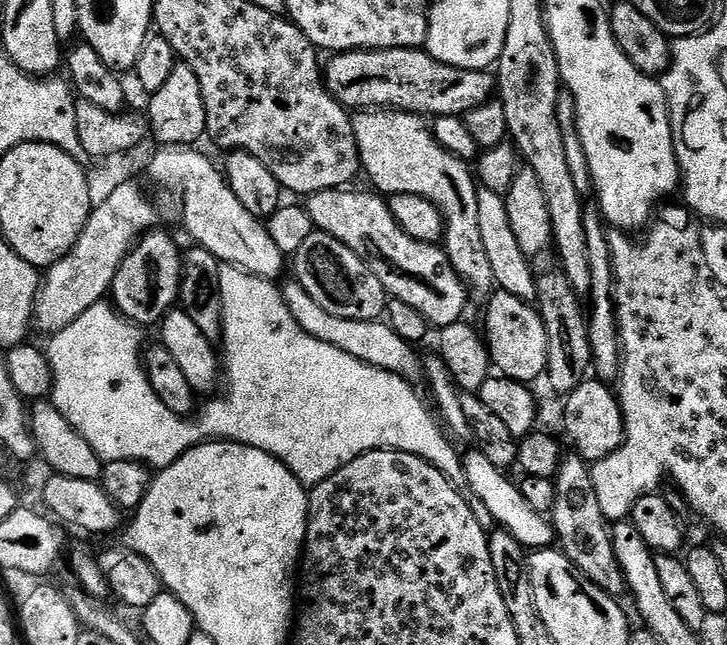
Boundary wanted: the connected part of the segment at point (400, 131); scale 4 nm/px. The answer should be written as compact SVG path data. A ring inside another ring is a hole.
M386 108L360 110L352 116L352 129L360 166L373 184L371 187L385 197L418 194L434 202L444 219L442 247L450 266L475 295L477 292L481 298L487 297L496 279L494 270L490 270L482 234L478 234L478 181L473 169L441 148L432 138L429 121L413 112L393 112Z

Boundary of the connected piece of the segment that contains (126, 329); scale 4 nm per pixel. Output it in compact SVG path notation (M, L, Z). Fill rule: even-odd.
M231 266L221 267L220 301L222 302L222 310L224 311L222 380L223 383L228 383L228 389L225 390L224 396L217 395L215 398L212 398L217 398L217 400L212 400L209 404L201 403L198 411L191 418L174 414L170 410L166 410L166 406L162 406L162 402L158 402L158 394L154 394L154 390L150 390L150 382L144 373L142 349L145 347L146 339L144 340L143 334L140 333L143 331L137 325L125 320L116 311L115 307L108 302L101 302L90 306L90 310L86 310L86 314L82 314L82 318L76 319L75 322L70 322L70 326L66 326L66 330L55 333L49 339L52 341L46 344L48 365L52 371L52 395L50 397L52 403L60 411L62 418L66 418L66 422L70 422L70 426L74 426L74 430L78 430L78 434L82 434L82 438L86 438L86 442L90 442L90 446L94 446L94 450L99 454L101 461L139 460L147 464L149 469L152 470L169 468L179 456L186 454L189 448L195 448L198 444L213 440L231 440L234 444L254 446L258 450L270 454L276 460L282 461L294 474L294 478L300 480L301 484L315 486L323 482L326 478L330 478L330 474L334 474L342 466L354 462L354 458L358 458L367 452L379 452L381 450L405 452L411 456L422 458L430 466L437 468L452 483L454 490L458 490L458 494L462 494L466 506L470 506L470 510L474 510L474 518L478 518L478 526L482 526L486 530L491 529L494 524L492 515L490 514L490 510L486 510L486 505L476 497L474 490L470 490L470 486L466 482L464 461L461 453L459 451L456 453L455 446L444 437L443 430L436 425L435 418L428 413L427 406L420 401L419 394L412 389L413 385L405 380L403 376L399 376L393 372L387 372L386 370L378 370L366 362L358 362L358 358L350 358L350 354L342 354L342 350L338 350L338 346L326 346L326 342L318 342L318 338L306 334L306 330L302 330L302 326L298 326L298 322L294 322L294 314L290 314L290 310L286 306L283 291L279 287L276 287L277 285L273 281L252 276L249 272L244 272L240 268Z

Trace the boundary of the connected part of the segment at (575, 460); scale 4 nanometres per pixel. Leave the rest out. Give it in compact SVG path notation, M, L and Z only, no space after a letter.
M577 454L565 455L561 459L559 468L556 469L554 483L556 501L550 519L559 551L563 552L564 557L570 562L574 562L579 572L590 578L594 586L598 586L611 596L623 597L626 592L624 575L614 554L609 521L605 520L602 514L602 506L598 506L598 494L594 494L589 462Z

